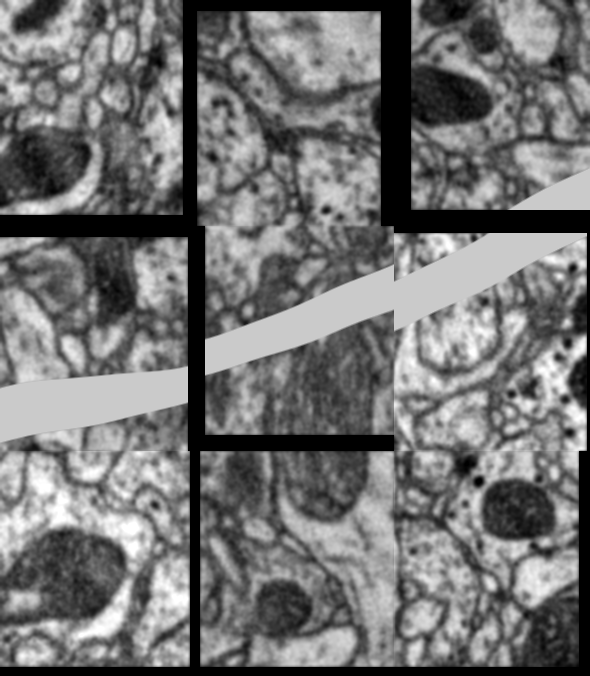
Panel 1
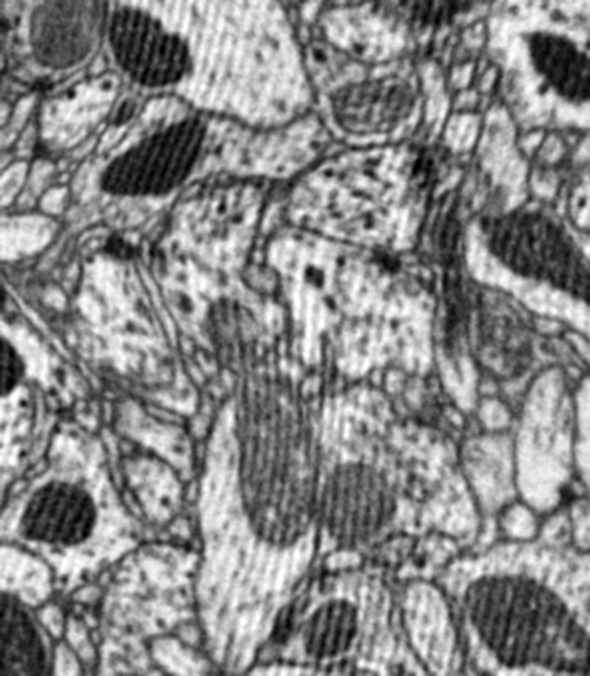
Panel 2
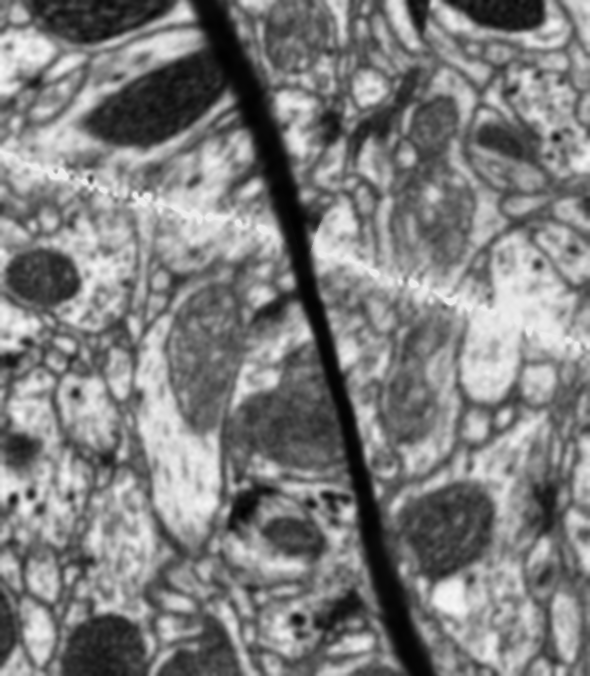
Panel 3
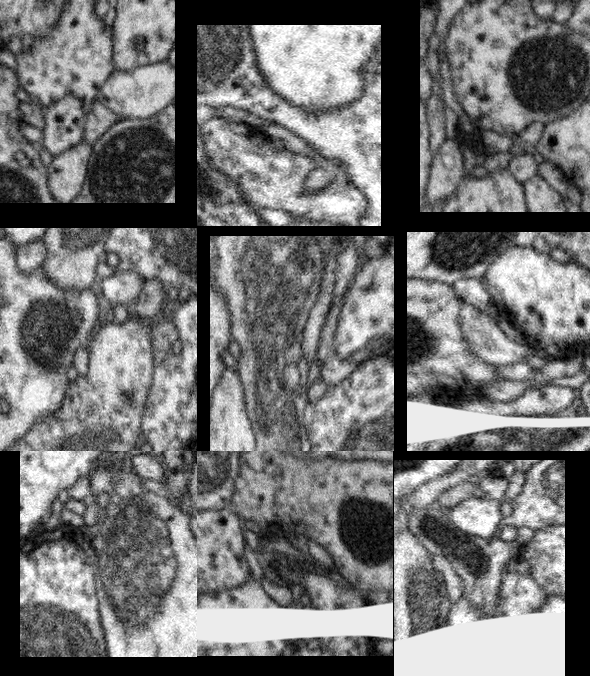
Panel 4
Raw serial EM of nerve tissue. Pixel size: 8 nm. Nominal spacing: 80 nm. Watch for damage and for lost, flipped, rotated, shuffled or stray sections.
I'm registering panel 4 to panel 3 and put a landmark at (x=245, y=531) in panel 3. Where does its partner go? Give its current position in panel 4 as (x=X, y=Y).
(x=262, y=153)

